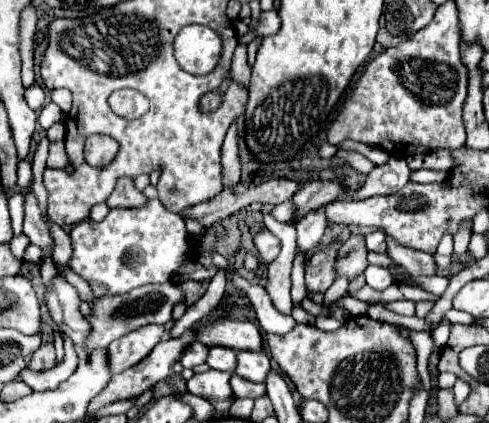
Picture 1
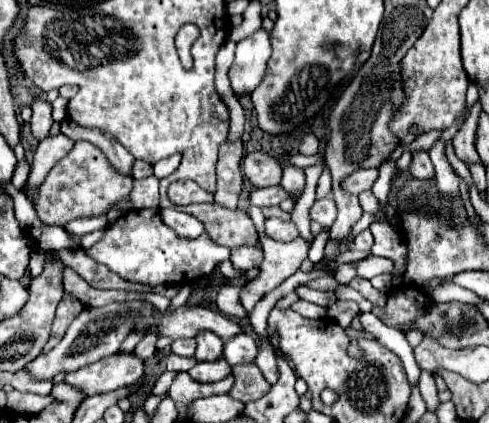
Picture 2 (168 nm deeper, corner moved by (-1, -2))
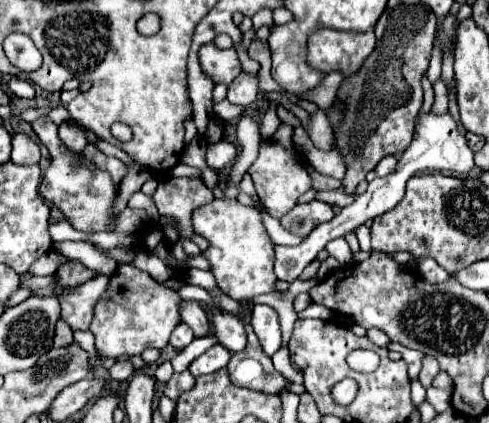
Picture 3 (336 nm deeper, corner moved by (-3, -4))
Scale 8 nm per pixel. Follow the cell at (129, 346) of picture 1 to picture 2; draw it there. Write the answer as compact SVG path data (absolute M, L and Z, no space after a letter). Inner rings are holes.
M117 352L113 356L101 358L91 366L83 366L65 376L65 382L79 386L87 396L103 394L129 386L139 380L145 372L145 362L135 352Z

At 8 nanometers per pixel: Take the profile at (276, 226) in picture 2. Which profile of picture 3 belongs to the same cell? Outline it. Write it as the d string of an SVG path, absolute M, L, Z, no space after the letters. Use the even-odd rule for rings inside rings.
M311 200L305 204L297 204L291 212L287 212L285 218L281 218L281 224L289 232L305 238L317 224L323 224L323 222L331 220L333 216L335 216L335 212L329 204L325 204L321 200Z

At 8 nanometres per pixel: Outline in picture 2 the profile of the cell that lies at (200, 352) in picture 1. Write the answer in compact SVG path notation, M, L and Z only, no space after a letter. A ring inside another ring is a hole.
M183 338L183 340L175 340L171 346L171 352L183 358L193 358L195 356L195 340L193 338Z

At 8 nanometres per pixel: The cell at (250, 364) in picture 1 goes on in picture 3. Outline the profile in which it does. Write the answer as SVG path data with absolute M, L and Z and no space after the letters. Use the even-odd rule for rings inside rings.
M215 312L213 320L213 334L217 336L217 340L221 344L225 344L225 348L229 348L231 352L241 352L241 348L245 348L247 344L247 336L245 336L245 328L243 322L239 318L235 318L229 312Z

